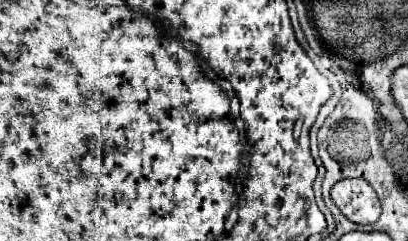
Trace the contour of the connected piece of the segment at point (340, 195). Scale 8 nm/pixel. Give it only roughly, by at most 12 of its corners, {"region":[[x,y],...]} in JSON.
{"region":[[361,178],[337,182],[331,198],[355,224],[375,224],[381,202]]}

